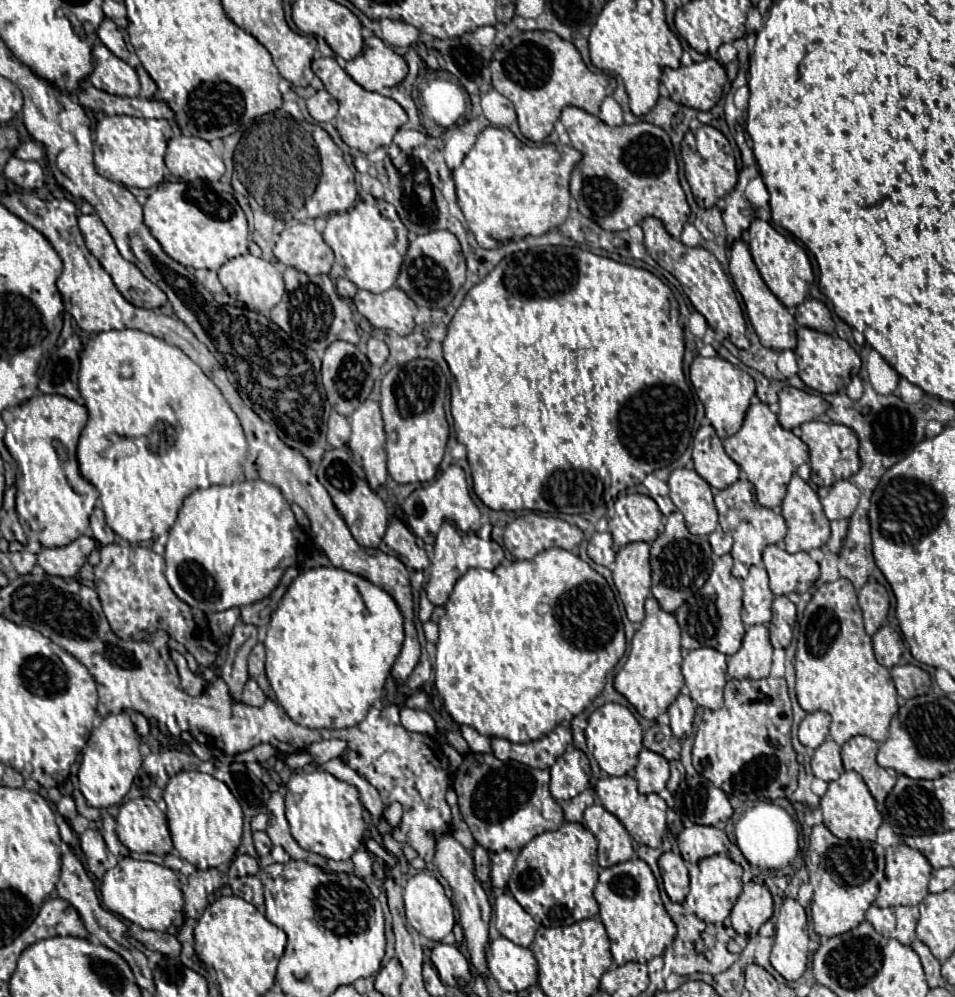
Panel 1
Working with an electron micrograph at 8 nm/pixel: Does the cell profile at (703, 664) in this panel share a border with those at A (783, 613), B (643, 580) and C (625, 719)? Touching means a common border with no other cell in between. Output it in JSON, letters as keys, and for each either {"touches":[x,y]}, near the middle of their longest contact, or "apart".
{"A":"apart","B":"apart","C":"apart"}

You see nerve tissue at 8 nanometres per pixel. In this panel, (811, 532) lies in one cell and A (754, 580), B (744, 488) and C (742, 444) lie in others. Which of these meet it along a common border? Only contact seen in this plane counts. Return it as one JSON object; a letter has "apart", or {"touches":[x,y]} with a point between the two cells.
{"A":"apart","B":{"touches":[784,521]},"C":{"touches":[785,491]}}

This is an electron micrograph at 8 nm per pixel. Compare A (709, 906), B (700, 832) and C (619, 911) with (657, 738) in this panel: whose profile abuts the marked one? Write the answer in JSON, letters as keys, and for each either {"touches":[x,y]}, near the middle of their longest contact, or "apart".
{"A":"apart","B":"apart","C":"apart"}

